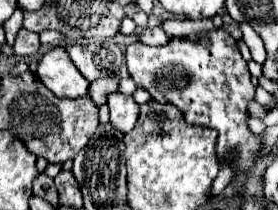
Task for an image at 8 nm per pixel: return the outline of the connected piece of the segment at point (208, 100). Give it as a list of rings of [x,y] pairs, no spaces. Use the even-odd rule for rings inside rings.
[[[212,28],[206,32],[198,32],[184,38],[170,38],[166,46],[144,46],[144,44],[130,44],[126,48],[126,64],[130,78],[136,82],[138,88],[144,88],[152,100],[160,104],[174,104],[188,124],[206,126],[218,130],[216,142],[216,156],[220,162],[228,162],[234,172],[246,172],[254,166],[254,160],[262,154],[262,142],[256,134],[248,128],[248,102],[254,100],[254,84],[250,80],[250,72],[246,60],[242,58],[240,50],[236,48],[236,40],[224,28]]]

